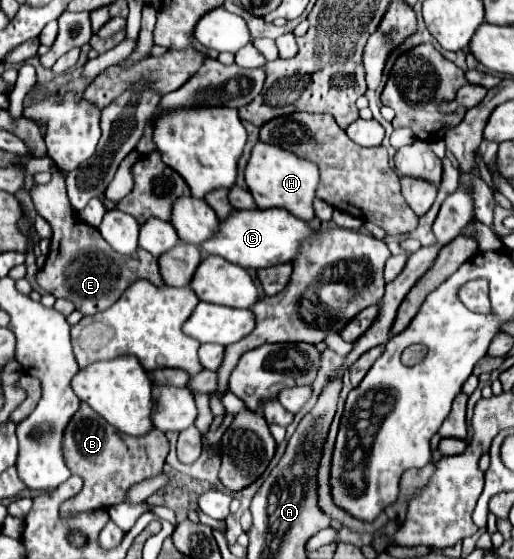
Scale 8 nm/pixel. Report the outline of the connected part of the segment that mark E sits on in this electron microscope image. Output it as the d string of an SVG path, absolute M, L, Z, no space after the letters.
M60 171L52 173L50 183L34 185L30 195L38 215L42 215L54 231L50 253L46 257L44 267L38 271L38 285L42 289L52 293L54 297L72 299L82 315L96 315L108 309L112 303L116 303L120 295L138 279L146 279L158 287L164 285L158 259L154 255L150 255L144 249L138 249L136 253L122 257L114 253L112 247L108 247L108 243L104 241L104 237L96 227L90 227L78 217L74 217L74 213L70 211L66 185Z

